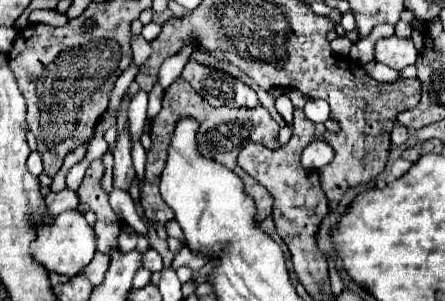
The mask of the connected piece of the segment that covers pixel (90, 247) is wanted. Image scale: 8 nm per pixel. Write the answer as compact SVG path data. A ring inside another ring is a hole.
M77 209L63 211L49 225L39 225L37 239L31 243L33 257L39 265L43 265L47 271L55 271L55 273L61 273L67 277L77 275L93 259L95 247L97 247L95 229L85 221L83 213Z

